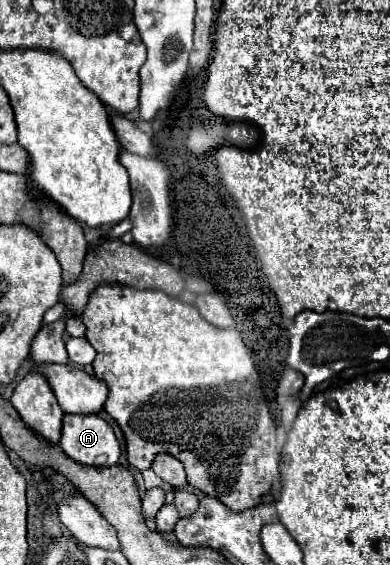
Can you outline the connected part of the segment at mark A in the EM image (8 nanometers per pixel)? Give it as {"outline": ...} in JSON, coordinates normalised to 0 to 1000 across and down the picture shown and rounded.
{"outline":[[[164,733],[154,789],[190,818],[215,825],[292,825],[308,811],[308,782],[251,733]]]}

